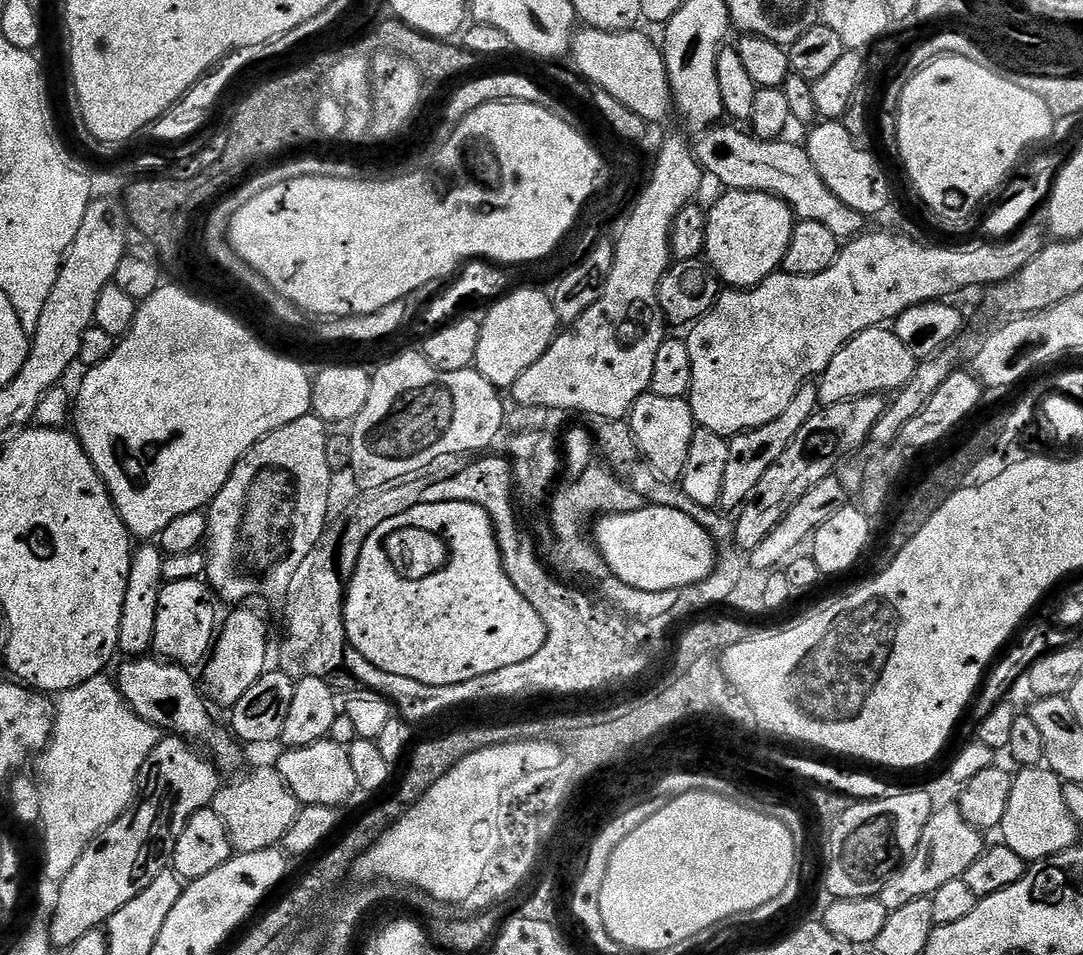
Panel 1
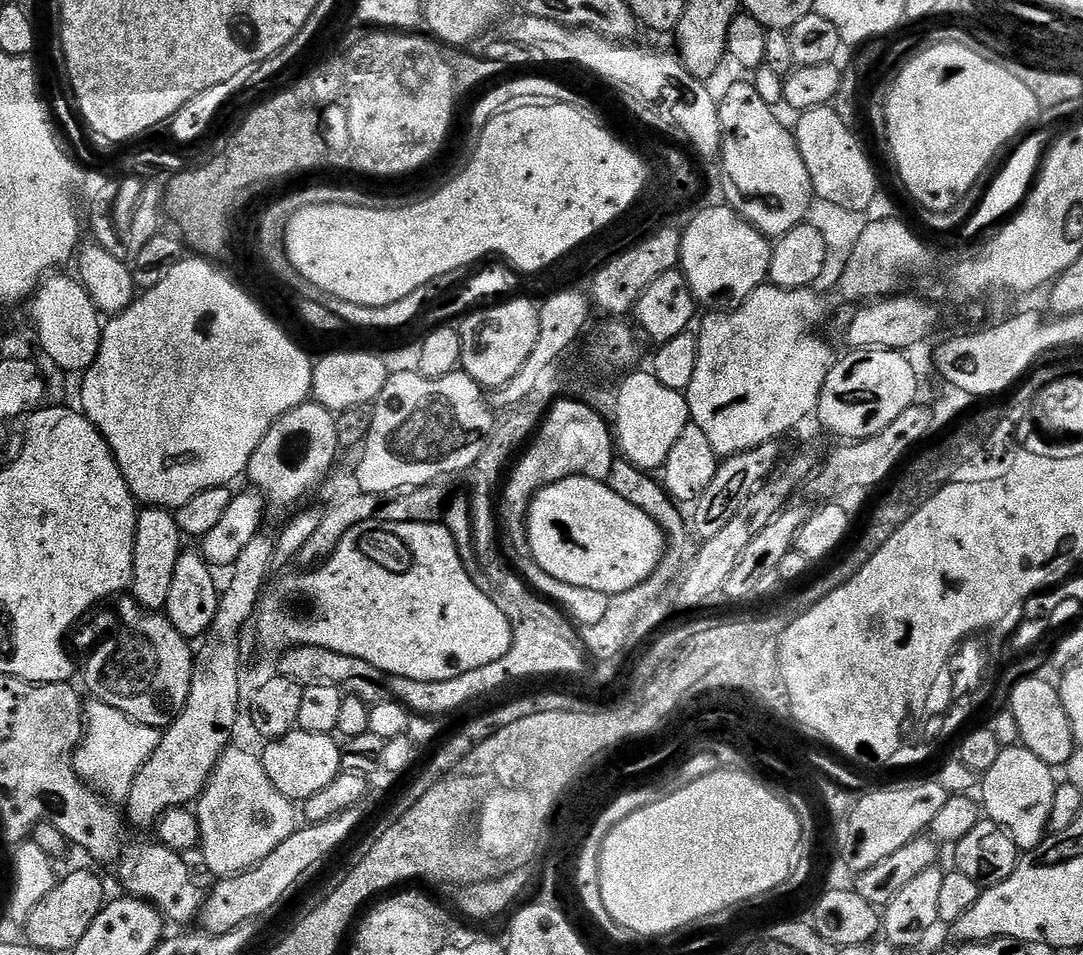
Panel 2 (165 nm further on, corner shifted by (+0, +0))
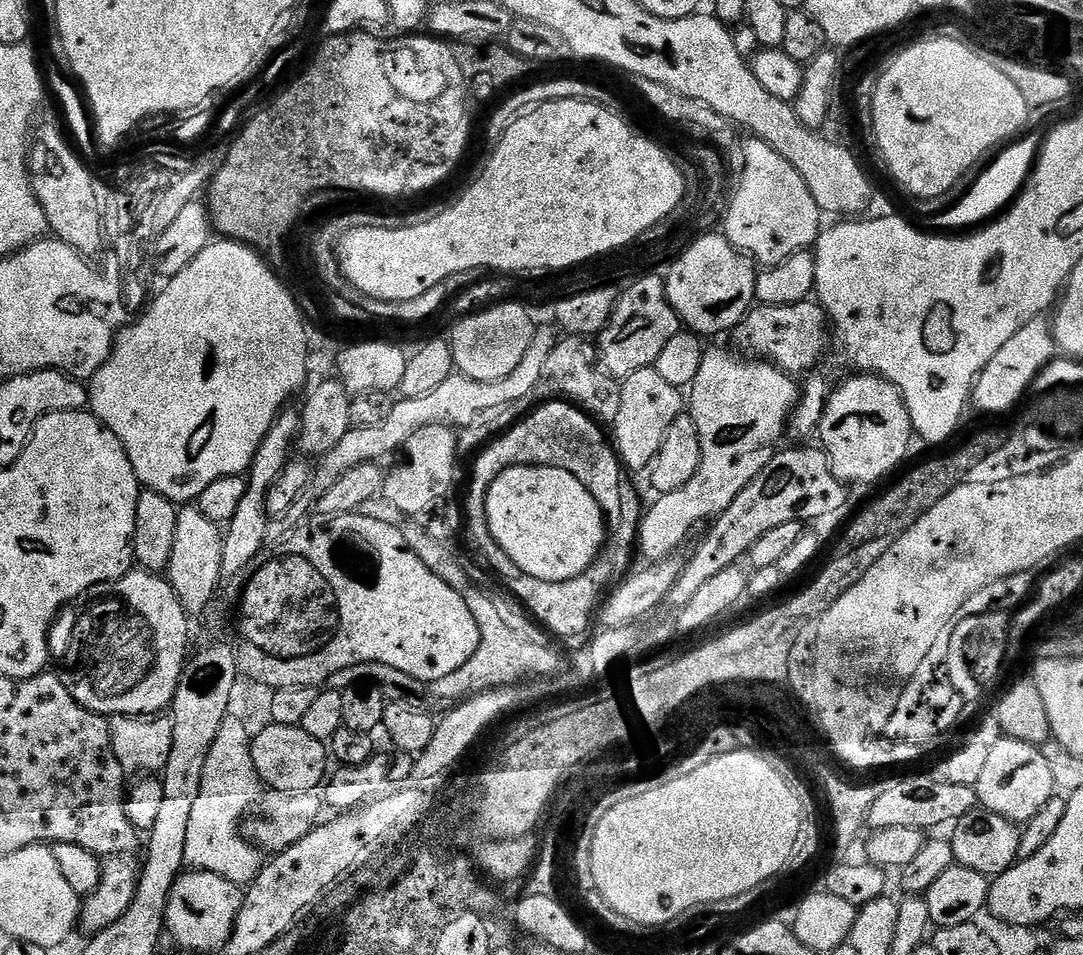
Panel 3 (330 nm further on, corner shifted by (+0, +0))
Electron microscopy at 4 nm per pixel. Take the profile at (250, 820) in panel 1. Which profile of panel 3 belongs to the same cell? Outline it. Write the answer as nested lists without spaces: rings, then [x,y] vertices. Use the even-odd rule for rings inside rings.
[[[229,715],[222,722],[221,728],[218,729],[218,738],[214,738],[214,746],[210,746],[210,758],[206,758],[206,770],[202,770],[202,790],[198,790],[194,810],[190,813],[190,830],[186,834],[184,855],[185,865],[189,869],[216,873],[241,886],[251,885],[266,863],[265,853],[251,844],[242,831],[245,816],[253,811],[254,805],[262,796],[262,781],[252,757],[253,739],[253,733],[242,724],[241,719]]]

